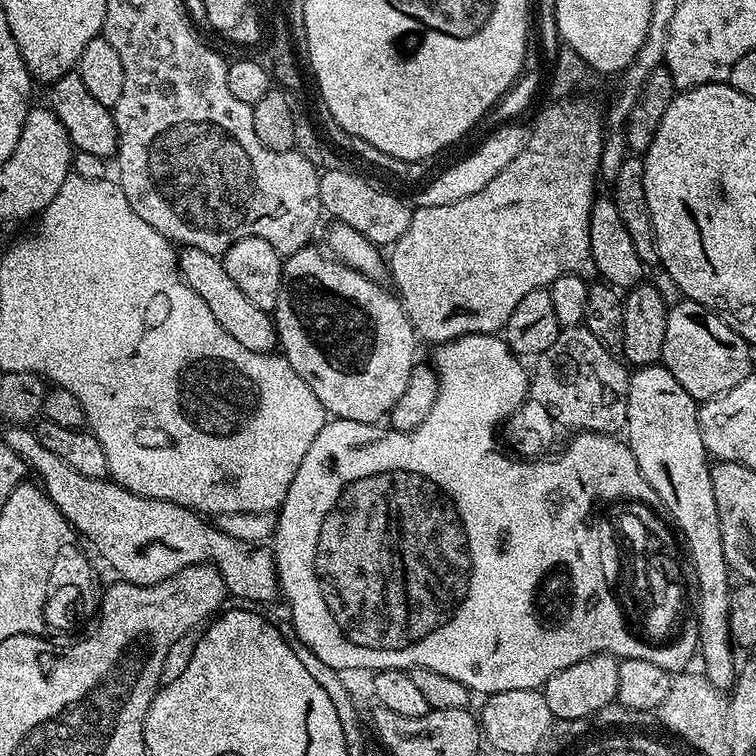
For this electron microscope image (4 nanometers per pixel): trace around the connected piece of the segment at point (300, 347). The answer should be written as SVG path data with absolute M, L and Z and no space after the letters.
M309 246L298 250L293 256L287 257L283 261L284 269L280 279L278 302L274 309L278 348L282 355L288 359L293 370L302 378L302 382L306 382L306 386L310 386L310 390L314 390L318 402L322 402L324 411L329 417L337 420L353 420L363 424L376 424L383 421L380 420L383 416L385 419L391 413L394 402L398 402L398 397L406 390L406 382L410 382L410 370L418 360L418 356L416 356L418 337L415 330L412 329L412 323L408 321L407 314L404 313L404 305L391 291L386 292L381 283L371 280L369 276L363 276L358 270L346 266L341 260L321 252L316 249L316 246Z

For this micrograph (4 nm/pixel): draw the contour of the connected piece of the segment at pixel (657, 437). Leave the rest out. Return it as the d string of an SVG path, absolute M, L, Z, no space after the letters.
M663 363L636 368L628 377L624 428L628 432L628 449L638 462L642 478L646 478L656 500L678 529L692 562L692 572L696 576L696 617L700 635L698 660L704 663L702 674L715 688L731 689L738 671L738 652L730 626L734 584L728 581L730 569L722 550L722 530L714 502L710 457L704 449L700 433L698 401L682 390L678 378L674 378Z

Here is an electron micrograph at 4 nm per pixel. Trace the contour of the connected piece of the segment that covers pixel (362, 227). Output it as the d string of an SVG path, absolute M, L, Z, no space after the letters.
M332 168L329 172L326 170L320 172L320 206L325 213L328 212L333 217L333 221L350 226L358 230L371 244L377 246L391 246L396 243L398 237L406 234L406 230L412 221L413 209L403 204L396 196L391 196L388 192L383 192L380 188L375 188L368 180L363 180L356 172L347 172L344 168Z

